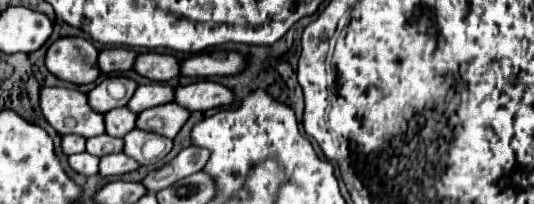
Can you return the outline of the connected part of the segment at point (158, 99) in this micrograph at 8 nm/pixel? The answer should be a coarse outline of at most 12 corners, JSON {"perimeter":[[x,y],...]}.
{"perimeter":[[161,83],[141,85],[129,109],[149,107],[175,101],[175,89]]}

